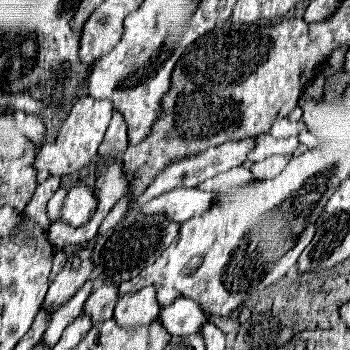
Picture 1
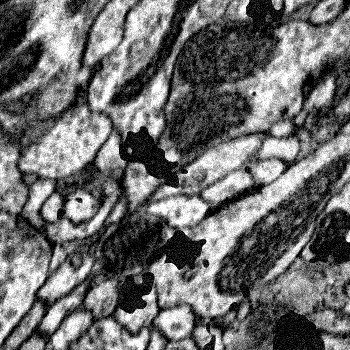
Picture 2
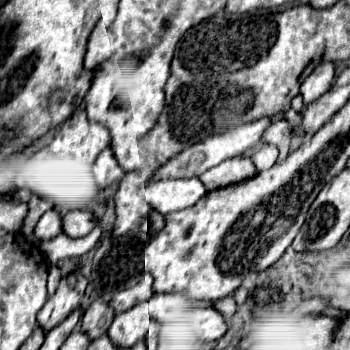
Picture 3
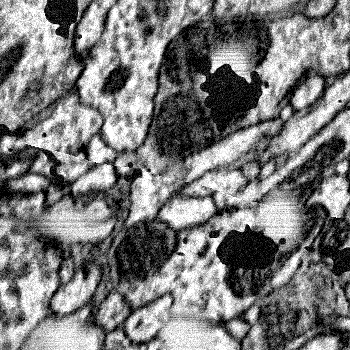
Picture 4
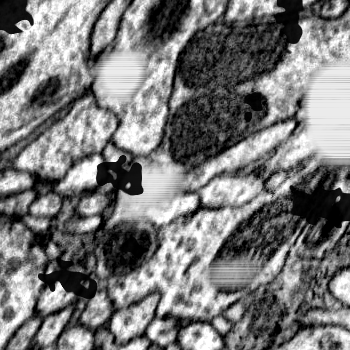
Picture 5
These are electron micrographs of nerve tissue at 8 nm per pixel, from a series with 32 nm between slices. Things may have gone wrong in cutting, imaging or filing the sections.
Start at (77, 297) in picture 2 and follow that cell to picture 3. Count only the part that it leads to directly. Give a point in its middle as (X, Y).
(54, 338)

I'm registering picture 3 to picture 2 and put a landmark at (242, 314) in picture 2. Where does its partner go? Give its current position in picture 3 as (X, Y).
(242, 298)

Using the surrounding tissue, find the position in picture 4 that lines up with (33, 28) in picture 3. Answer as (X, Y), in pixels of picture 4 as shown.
(19, 19)

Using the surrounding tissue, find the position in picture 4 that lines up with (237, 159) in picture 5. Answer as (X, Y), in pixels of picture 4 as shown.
(223, 156)

